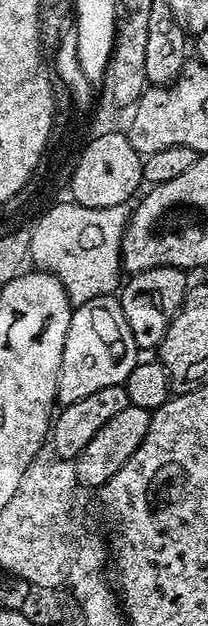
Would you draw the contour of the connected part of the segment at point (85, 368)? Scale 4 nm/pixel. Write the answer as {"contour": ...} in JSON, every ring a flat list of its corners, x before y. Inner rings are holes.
{"contour":[[116,294,100,295,86,303,76,304,73,308,71,325,67,329,67,341,63,341,63,361,57,386,57,403,61,407,71,405,75,401,83,401,83,397,107,389,107,385,122,385,131,373,133,366,139,362,139,349,135,345,135,337,131,337,131,325,127,317,123,317,123,305]]}

